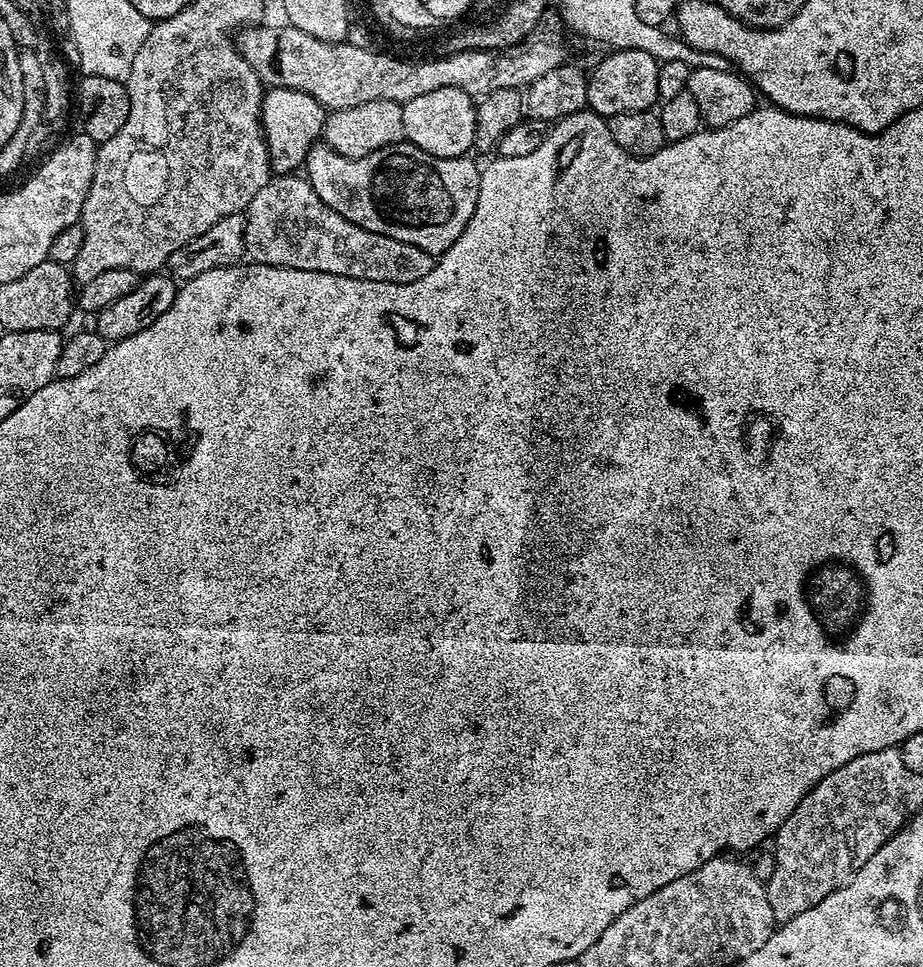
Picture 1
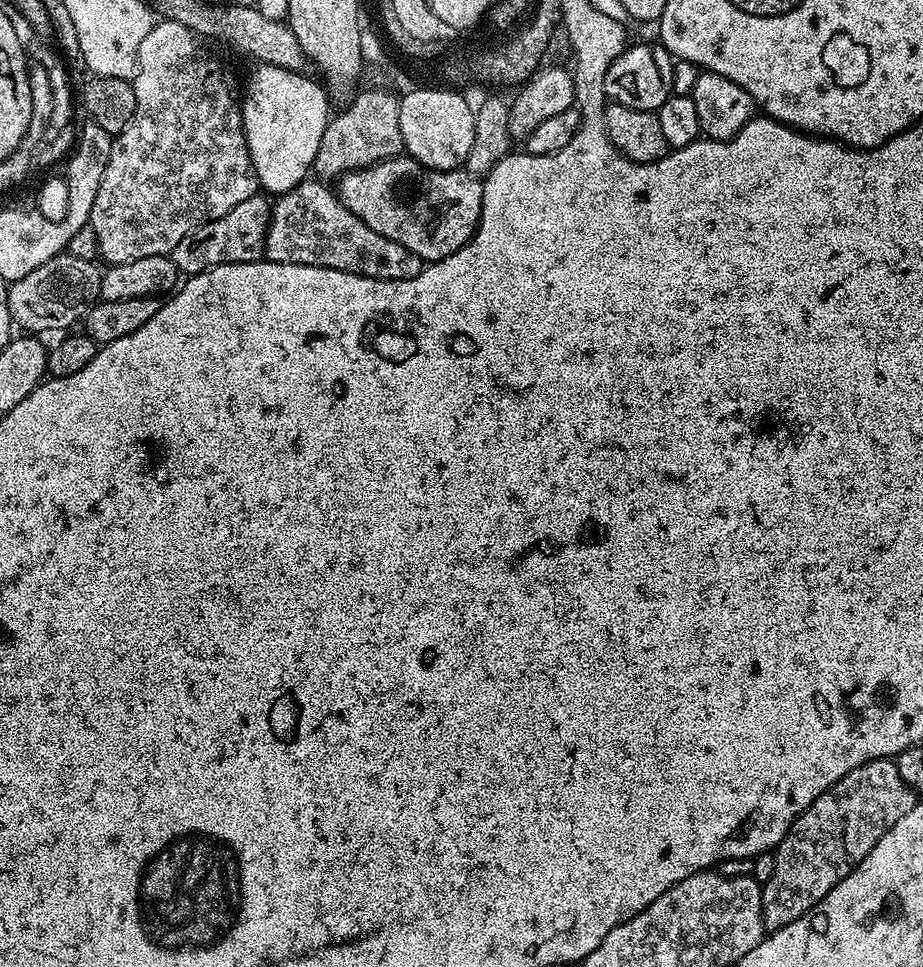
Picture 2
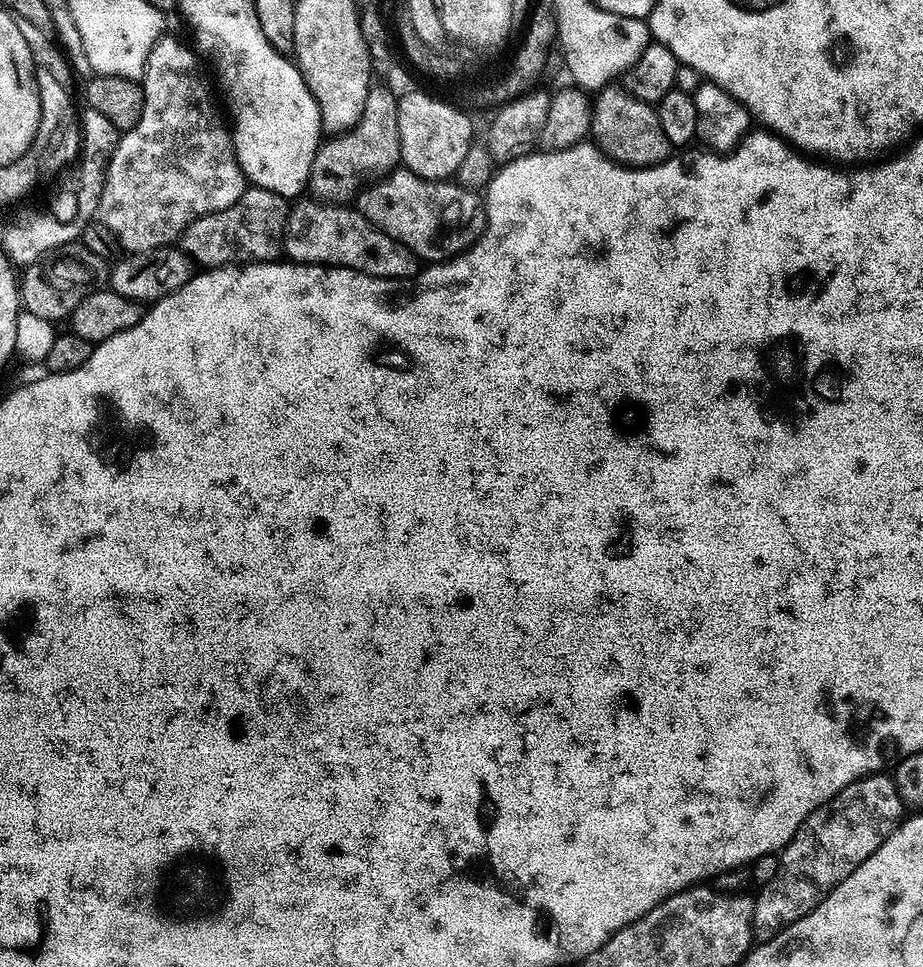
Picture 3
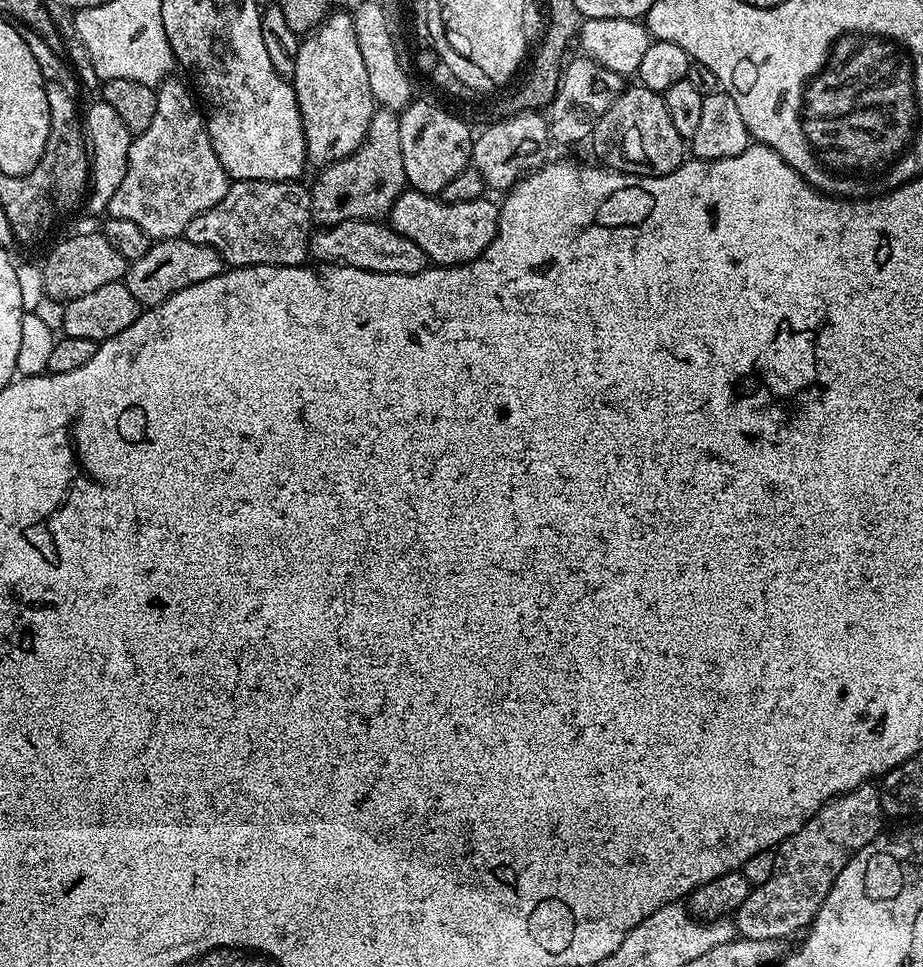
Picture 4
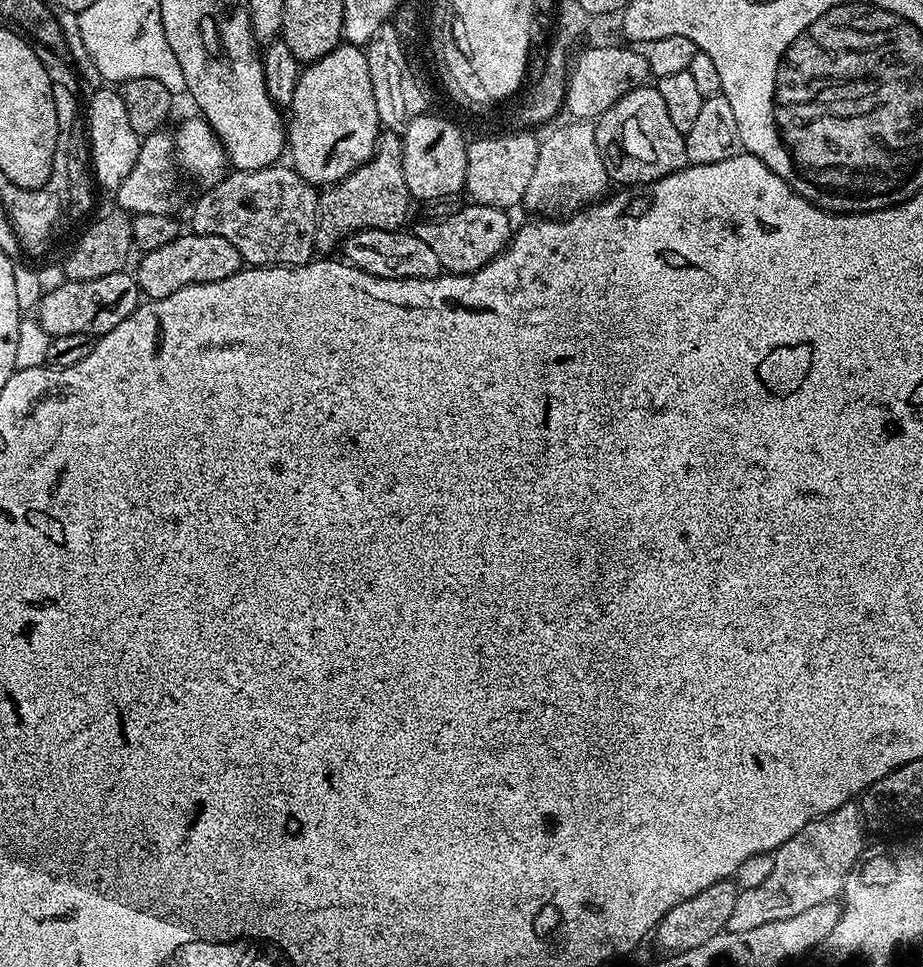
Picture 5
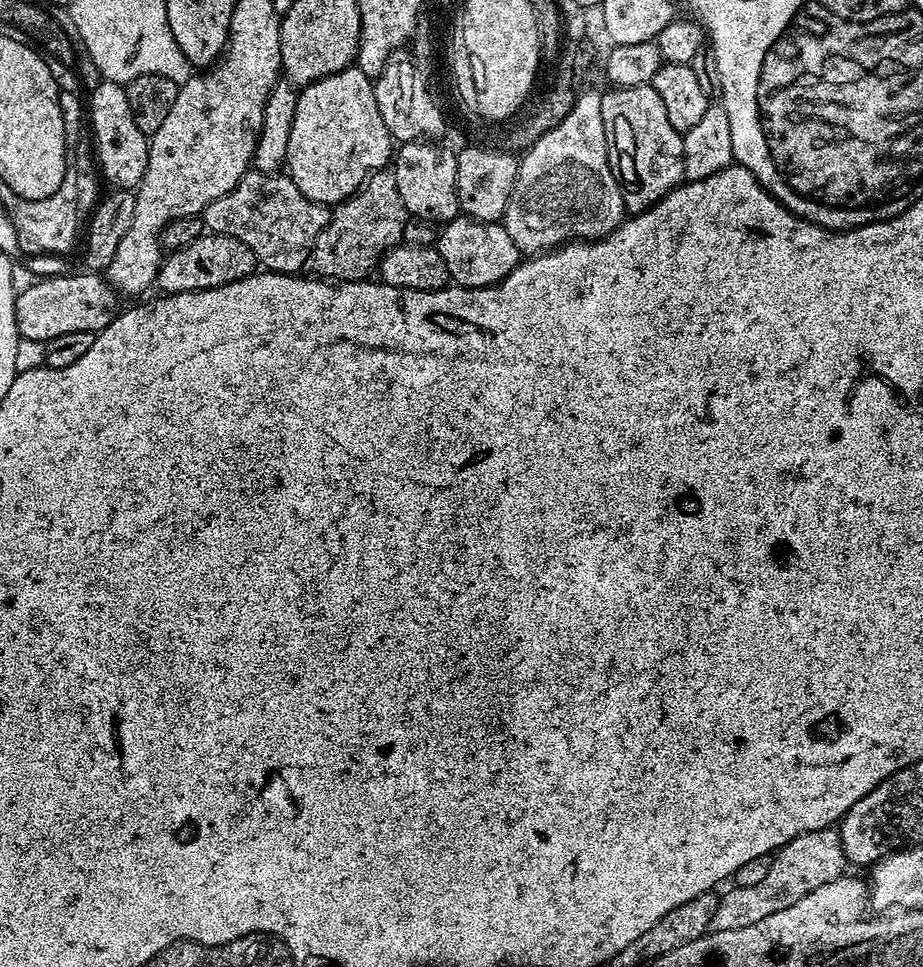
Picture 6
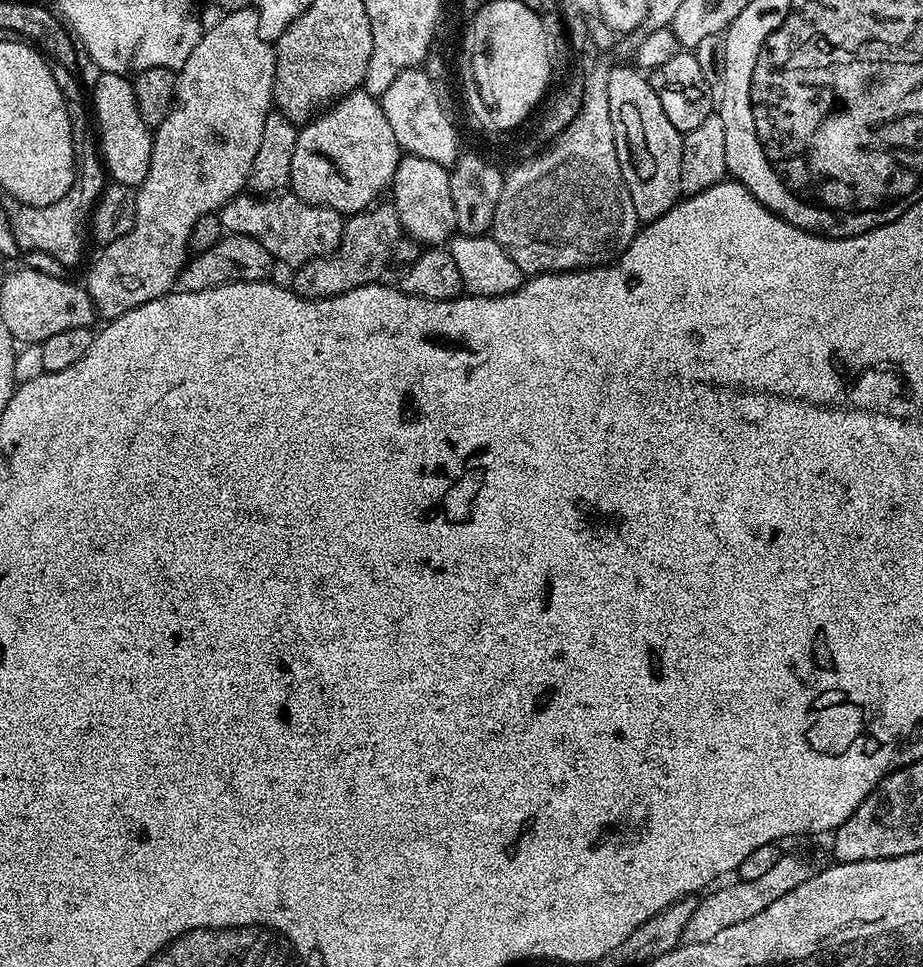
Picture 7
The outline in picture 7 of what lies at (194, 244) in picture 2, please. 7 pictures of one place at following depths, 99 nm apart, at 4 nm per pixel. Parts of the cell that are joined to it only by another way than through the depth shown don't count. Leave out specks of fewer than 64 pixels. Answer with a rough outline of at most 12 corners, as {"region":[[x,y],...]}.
{"region":[[241,194],[218,215],[291,266],[335,252],[345,213]]}

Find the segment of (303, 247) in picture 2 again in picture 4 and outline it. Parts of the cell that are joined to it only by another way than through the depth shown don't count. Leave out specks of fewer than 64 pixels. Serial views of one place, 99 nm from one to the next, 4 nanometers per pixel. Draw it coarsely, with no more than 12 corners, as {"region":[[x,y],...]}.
{"region":[[347,220],[313,231],[313,261],[413,276],[422,246],[387,223]]}

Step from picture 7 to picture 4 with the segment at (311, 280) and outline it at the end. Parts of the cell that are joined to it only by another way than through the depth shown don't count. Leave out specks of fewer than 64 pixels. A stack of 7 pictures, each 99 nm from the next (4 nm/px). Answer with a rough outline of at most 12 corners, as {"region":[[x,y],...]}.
{"region":[[397,113],[310,184],[312,218],[387,217],[406,190]]}

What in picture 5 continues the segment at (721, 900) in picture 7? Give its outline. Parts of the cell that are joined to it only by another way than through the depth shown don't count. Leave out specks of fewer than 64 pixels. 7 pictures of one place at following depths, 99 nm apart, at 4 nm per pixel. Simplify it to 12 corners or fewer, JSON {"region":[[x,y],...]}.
{"region":[[856,802],[802,826],[727,931],[836,900],[866,851]]}

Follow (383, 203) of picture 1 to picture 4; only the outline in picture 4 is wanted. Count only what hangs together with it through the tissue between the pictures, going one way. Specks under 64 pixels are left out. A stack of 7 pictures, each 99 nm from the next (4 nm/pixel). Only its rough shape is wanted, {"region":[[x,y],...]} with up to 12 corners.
{"region":[[405,190],[390,227],[433,265],[468,264],[500,225],[497,201]]}

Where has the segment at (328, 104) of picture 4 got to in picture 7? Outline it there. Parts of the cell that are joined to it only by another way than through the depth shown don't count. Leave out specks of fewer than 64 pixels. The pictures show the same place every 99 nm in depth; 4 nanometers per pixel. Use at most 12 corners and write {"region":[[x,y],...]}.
{"region":[[357,90],[297,131],[290,188],[364,212],[401,155],[379,99]]}

